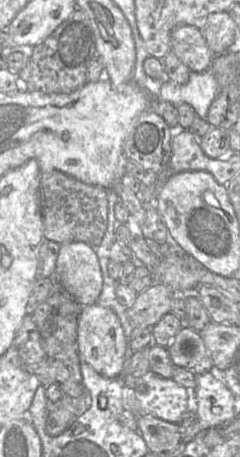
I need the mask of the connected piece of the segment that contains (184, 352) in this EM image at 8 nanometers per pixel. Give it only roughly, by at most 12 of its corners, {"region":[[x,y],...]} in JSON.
{"region":[[183,326],[167,347],[174,366],[195,375],[213,367],[199,332]]}

